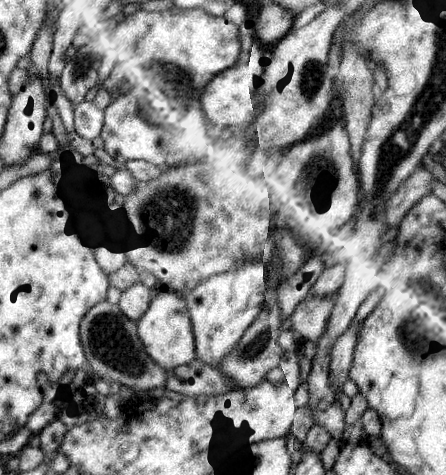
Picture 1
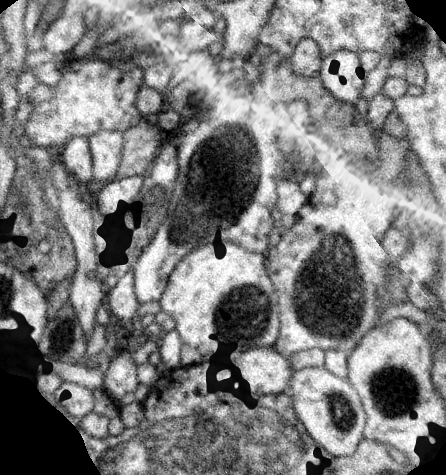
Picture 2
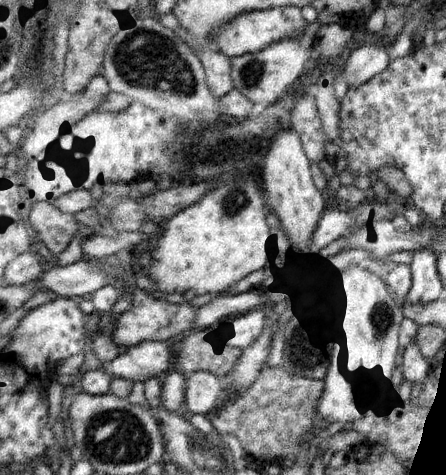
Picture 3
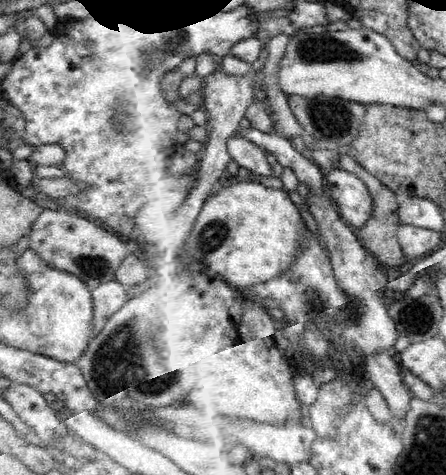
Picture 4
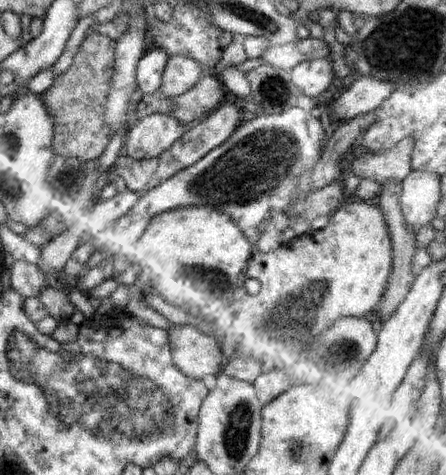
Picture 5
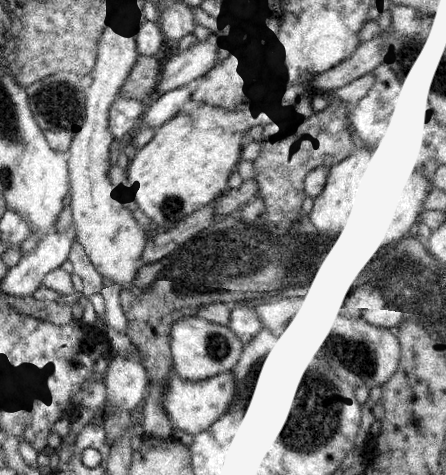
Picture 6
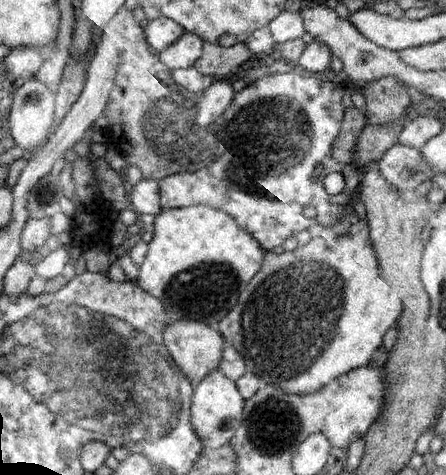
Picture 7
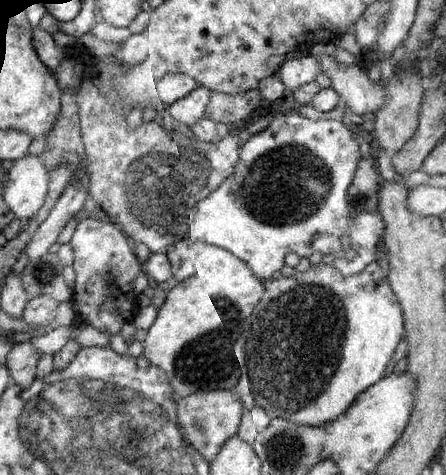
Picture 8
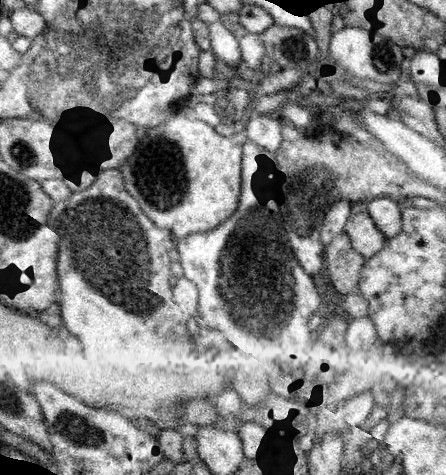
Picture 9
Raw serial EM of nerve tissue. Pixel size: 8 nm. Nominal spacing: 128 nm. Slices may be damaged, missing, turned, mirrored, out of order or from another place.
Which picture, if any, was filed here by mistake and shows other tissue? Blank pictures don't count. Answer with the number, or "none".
1

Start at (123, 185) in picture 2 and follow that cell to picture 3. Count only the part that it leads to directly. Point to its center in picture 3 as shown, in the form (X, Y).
(240, 332)

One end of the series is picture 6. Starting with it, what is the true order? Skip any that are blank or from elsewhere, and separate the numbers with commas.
6, 3, 4, 5, 2, 9, 7, 8

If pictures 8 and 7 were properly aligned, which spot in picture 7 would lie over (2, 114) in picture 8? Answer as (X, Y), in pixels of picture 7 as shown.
(9, 38)

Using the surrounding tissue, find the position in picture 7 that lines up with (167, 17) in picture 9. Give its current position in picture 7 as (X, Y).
(55, 317)

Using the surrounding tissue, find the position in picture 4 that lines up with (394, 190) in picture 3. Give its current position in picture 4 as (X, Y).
(171, 86)

